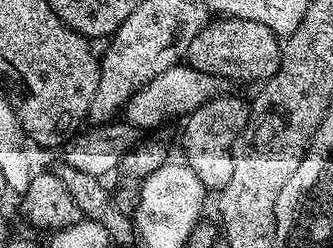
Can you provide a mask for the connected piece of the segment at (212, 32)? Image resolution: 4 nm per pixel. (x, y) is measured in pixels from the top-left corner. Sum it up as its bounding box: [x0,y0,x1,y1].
[185,17,280,81]

